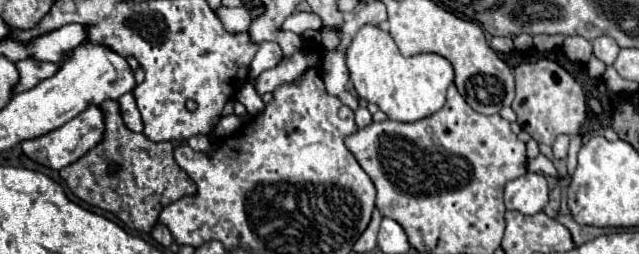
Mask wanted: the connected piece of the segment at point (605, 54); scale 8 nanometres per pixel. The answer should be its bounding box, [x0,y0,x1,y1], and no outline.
[592,36,620,64]

